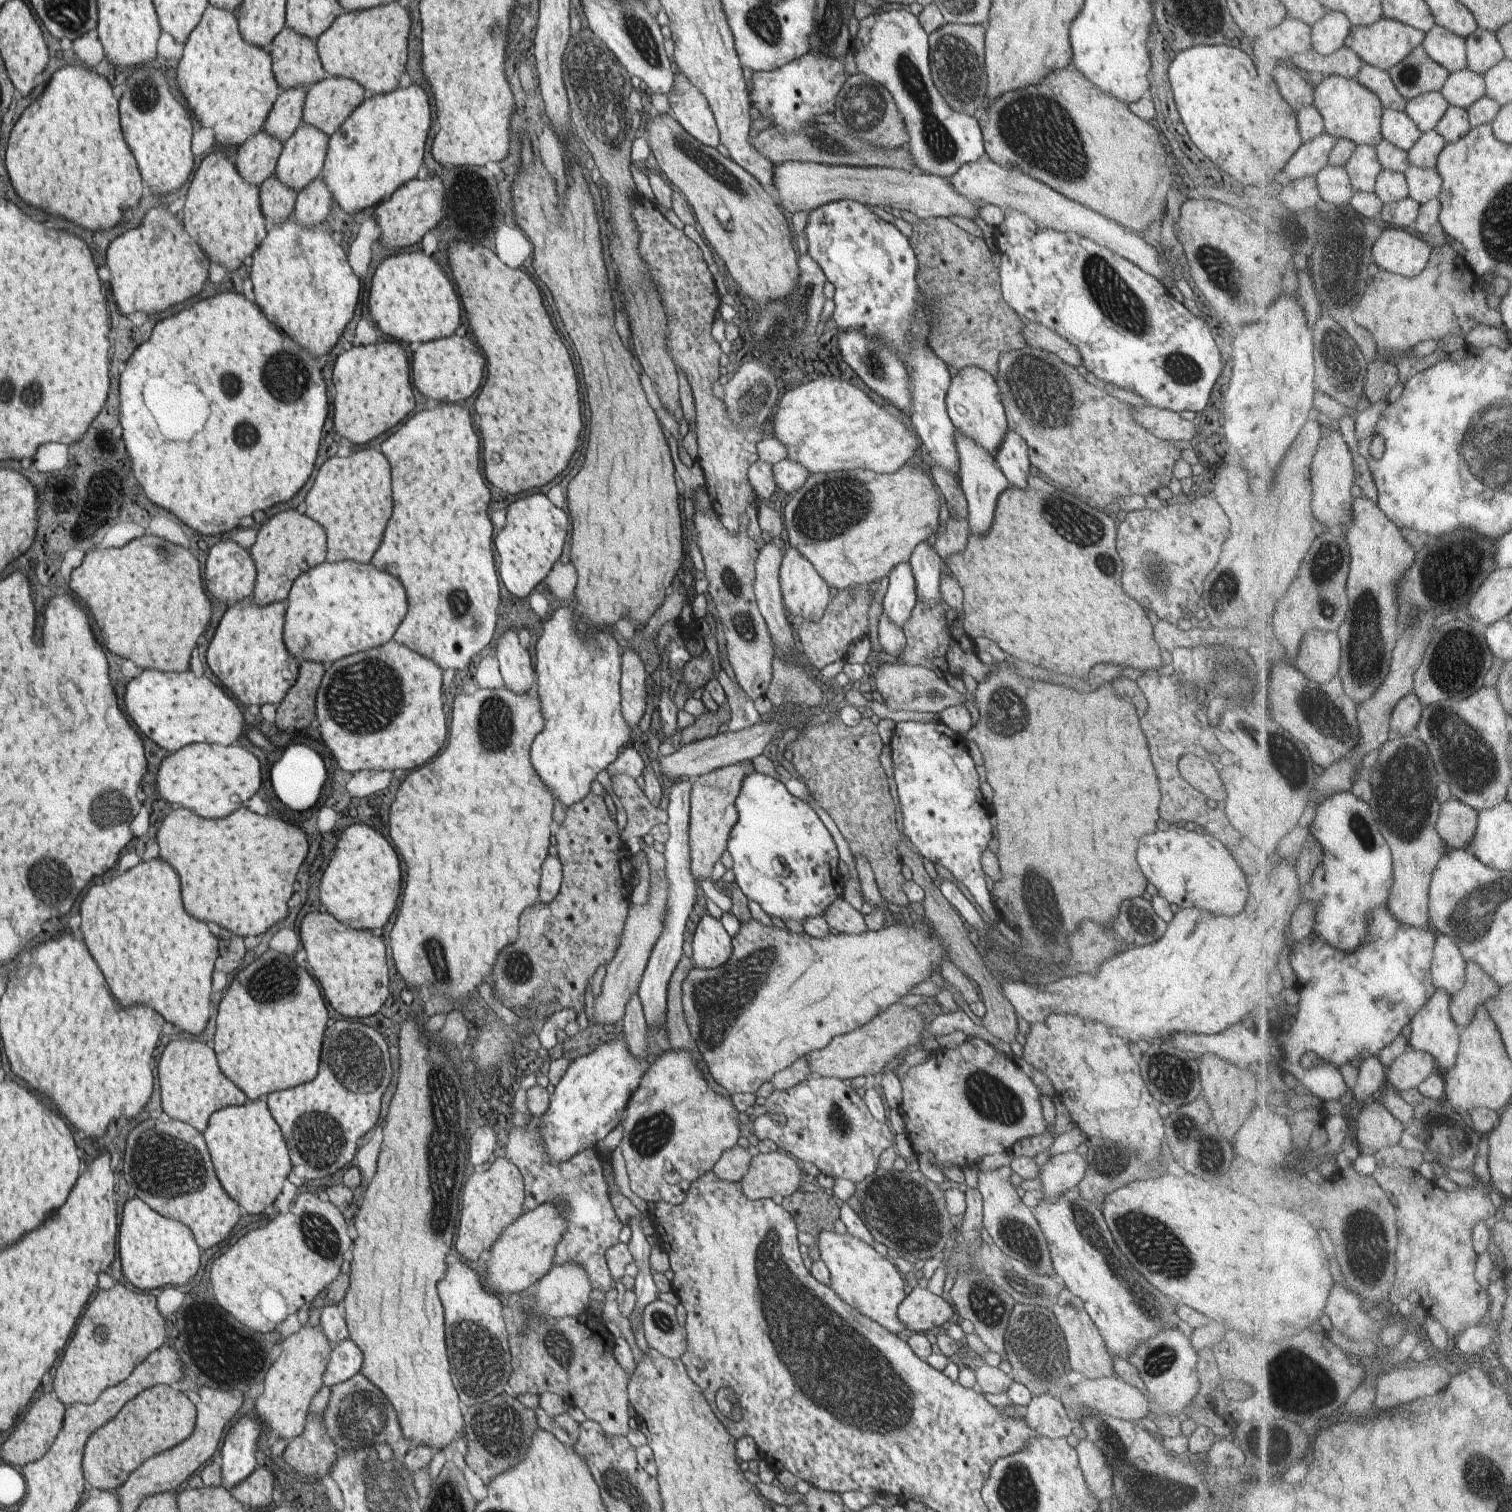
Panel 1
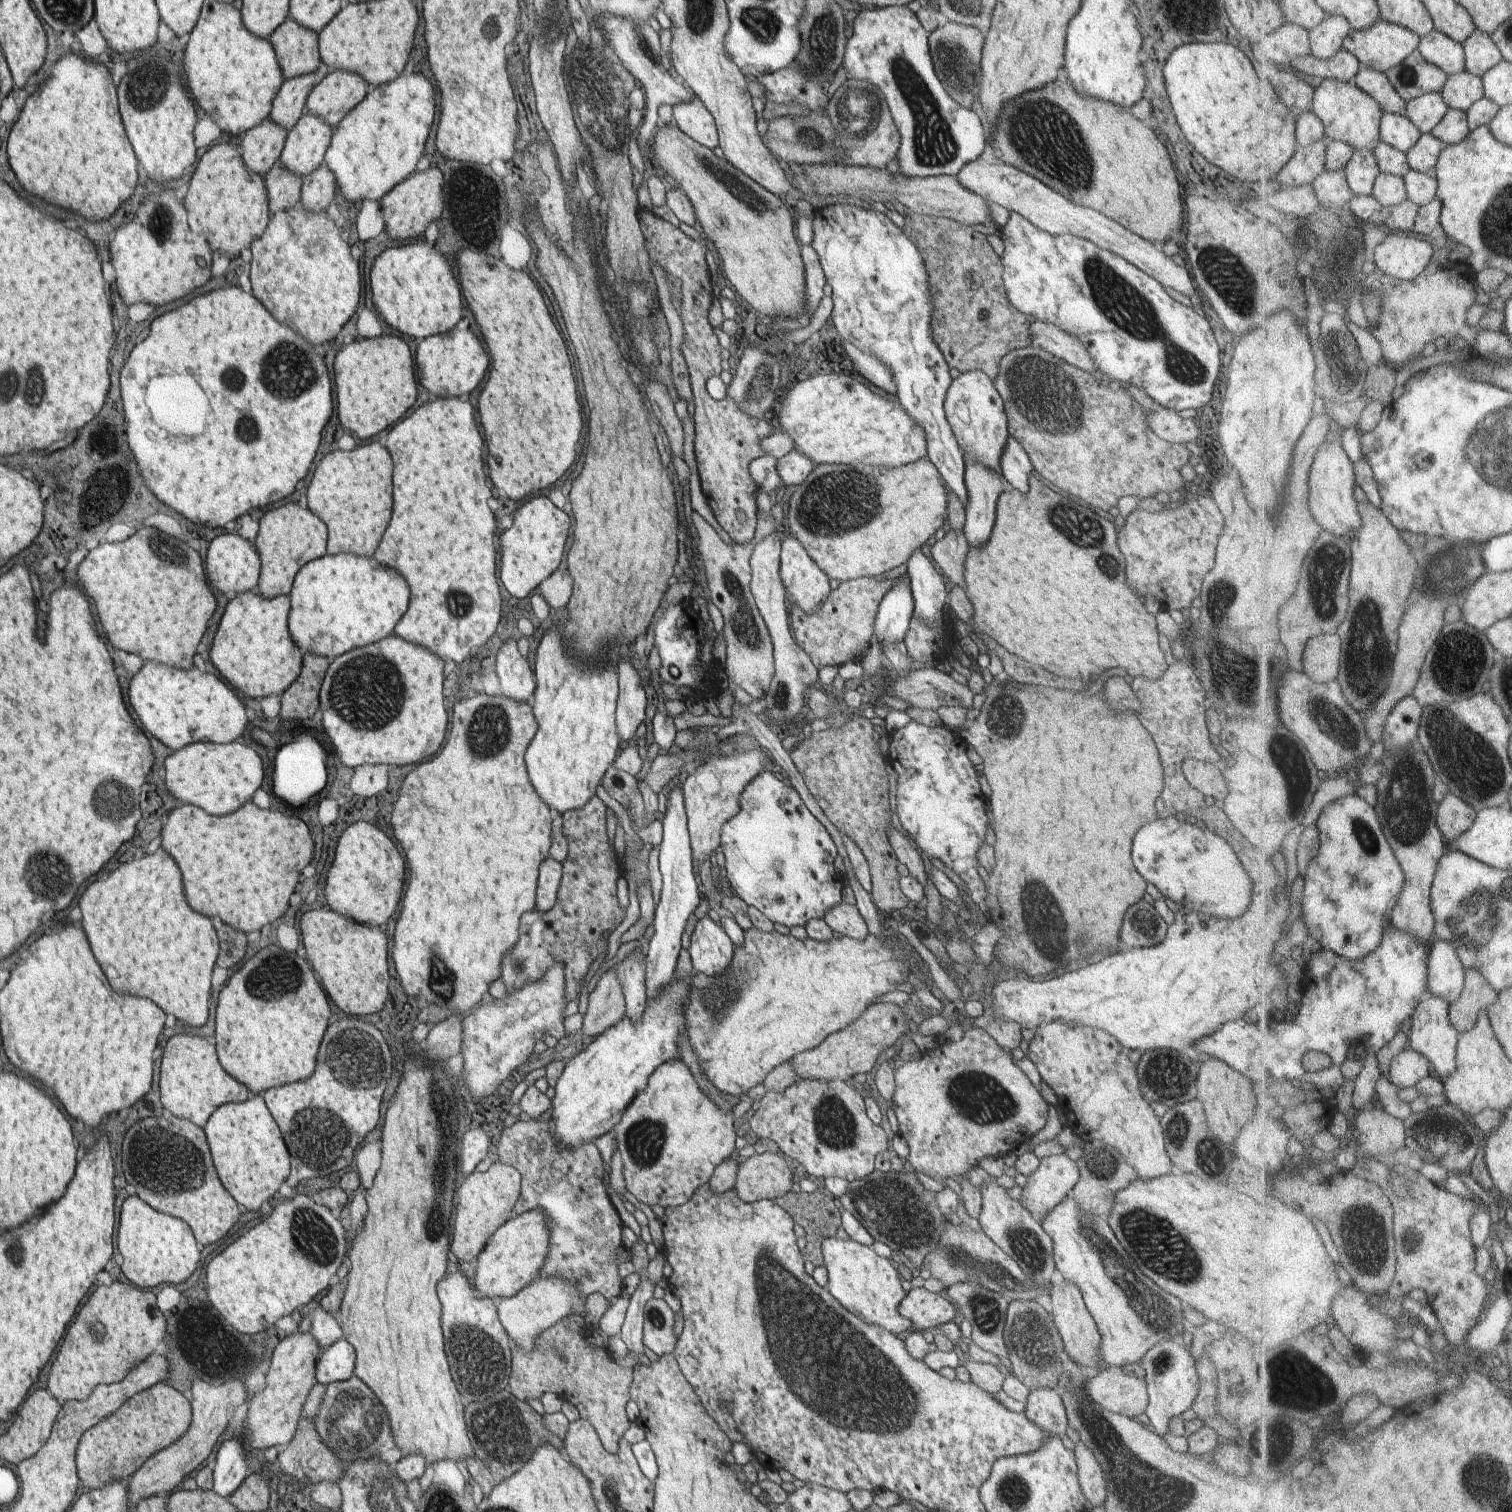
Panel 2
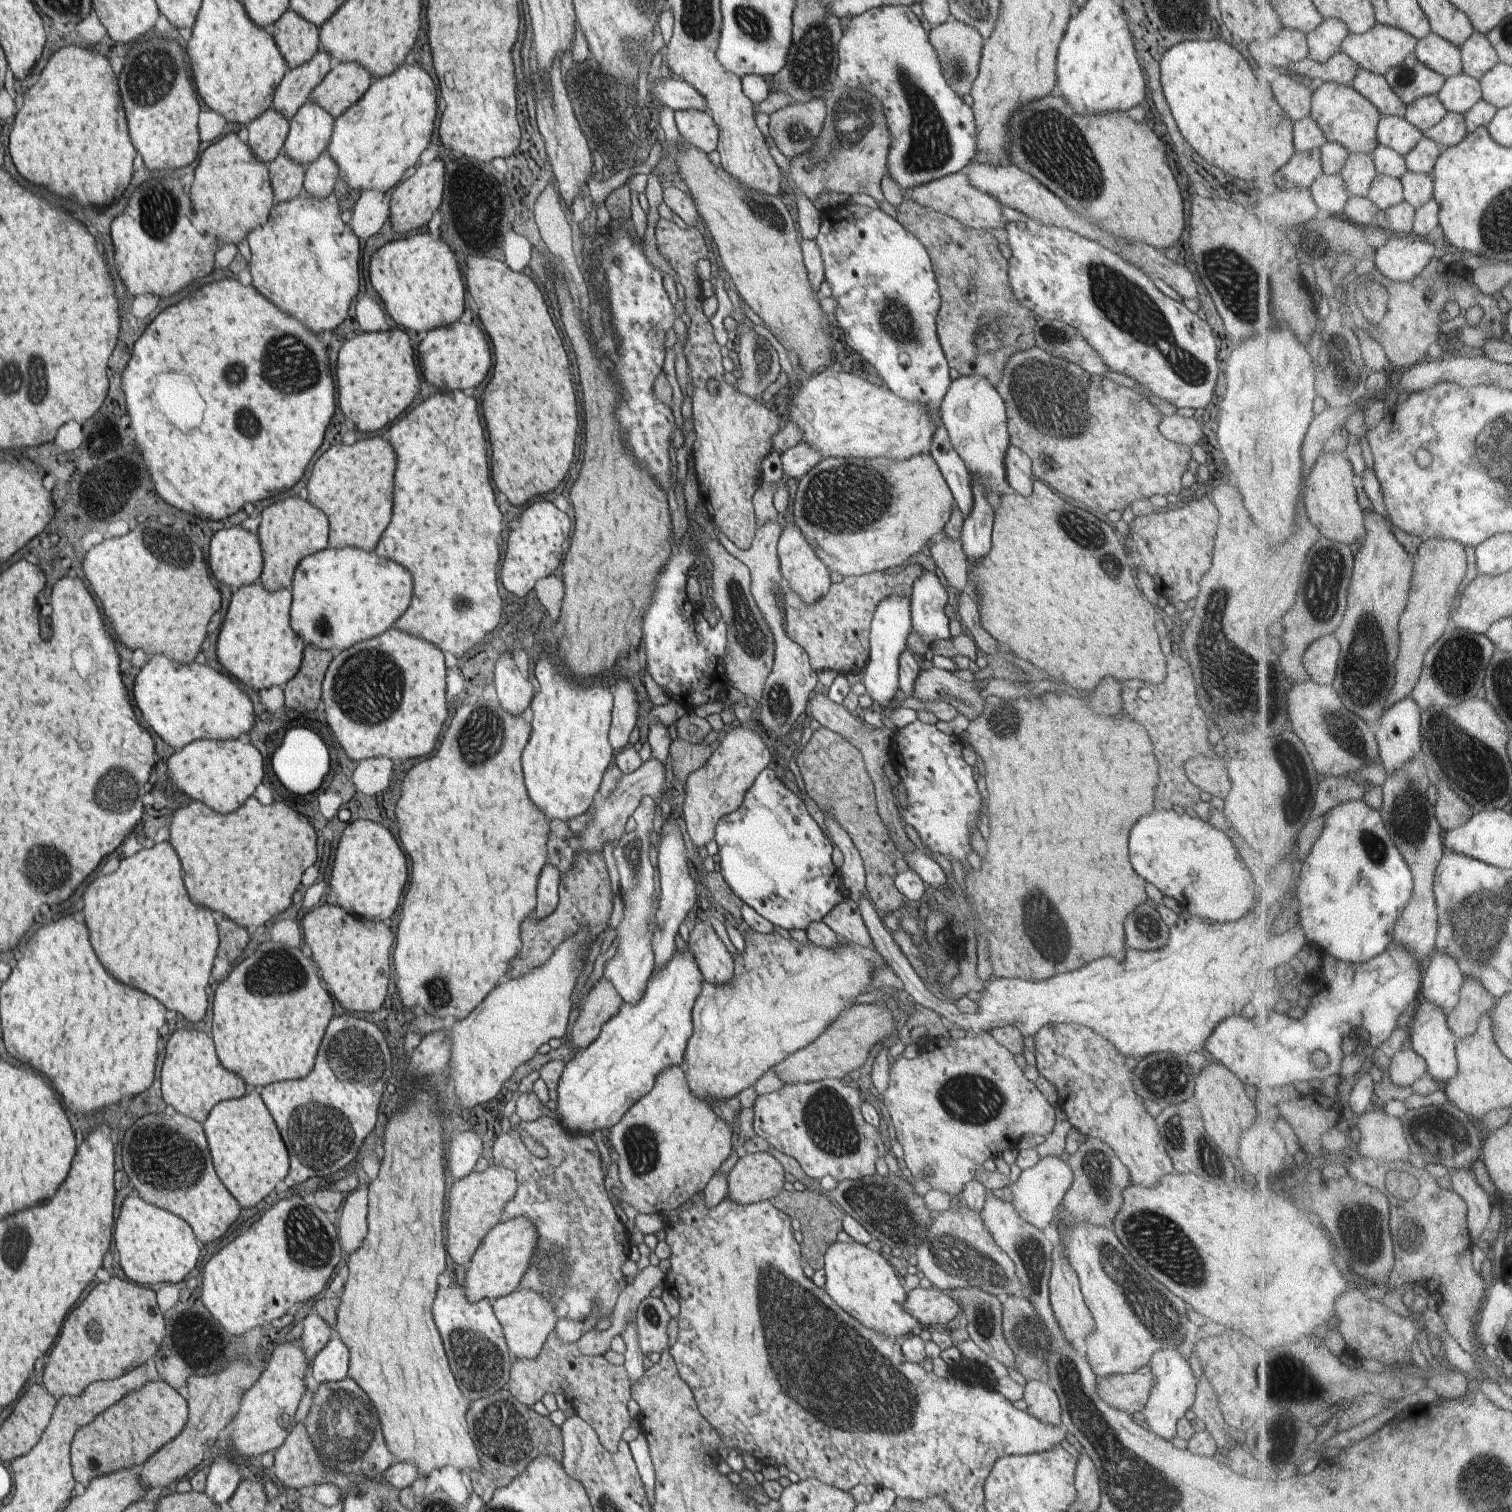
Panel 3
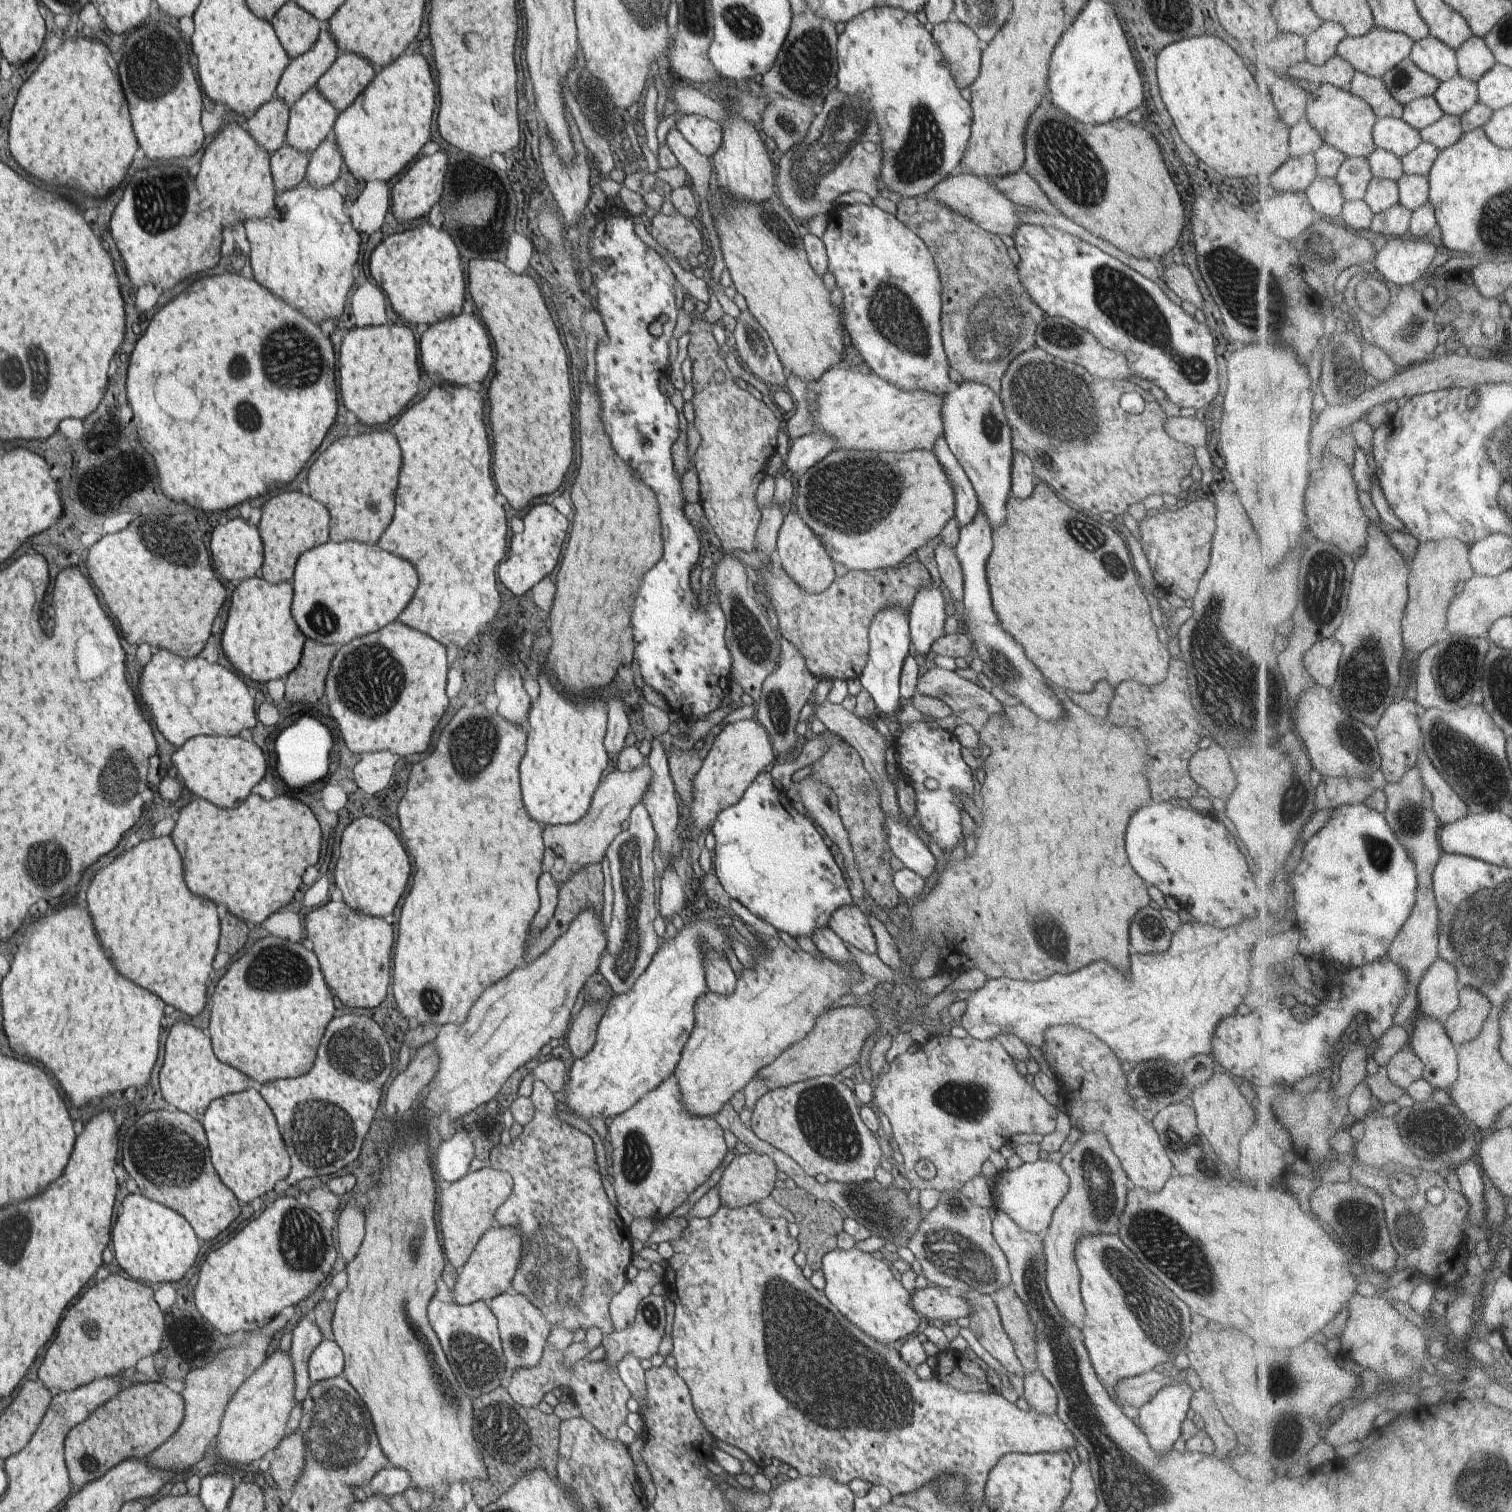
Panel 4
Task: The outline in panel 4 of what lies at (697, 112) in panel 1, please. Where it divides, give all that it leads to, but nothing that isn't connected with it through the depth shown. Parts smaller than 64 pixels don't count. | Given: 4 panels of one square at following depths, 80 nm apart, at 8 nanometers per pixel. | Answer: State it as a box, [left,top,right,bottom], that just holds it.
[676,115,724,156]

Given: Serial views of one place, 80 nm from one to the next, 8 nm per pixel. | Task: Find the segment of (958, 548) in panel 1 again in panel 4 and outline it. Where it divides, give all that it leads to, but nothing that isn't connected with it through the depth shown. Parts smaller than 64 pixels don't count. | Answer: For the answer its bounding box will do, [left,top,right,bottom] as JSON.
[934,543,964,602]

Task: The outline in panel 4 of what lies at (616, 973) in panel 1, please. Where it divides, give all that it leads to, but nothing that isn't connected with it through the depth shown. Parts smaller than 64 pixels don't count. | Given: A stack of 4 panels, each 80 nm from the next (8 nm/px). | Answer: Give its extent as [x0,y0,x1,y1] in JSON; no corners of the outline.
[563,1000,607,1059]

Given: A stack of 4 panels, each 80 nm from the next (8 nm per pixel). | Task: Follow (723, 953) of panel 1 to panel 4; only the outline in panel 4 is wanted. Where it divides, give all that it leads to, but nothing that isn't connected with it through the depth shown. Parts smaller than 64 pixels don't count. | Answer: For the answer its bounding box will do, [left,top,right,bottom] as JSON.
[704,952,737,995]

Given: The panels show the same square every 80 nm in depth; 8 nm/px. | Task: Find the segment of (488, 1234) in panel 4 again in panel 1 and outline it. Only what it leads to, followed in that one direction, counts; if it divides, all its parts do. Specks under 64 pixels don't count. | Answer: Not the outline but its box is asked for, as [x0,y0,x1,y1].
[485,1203,567,1294]

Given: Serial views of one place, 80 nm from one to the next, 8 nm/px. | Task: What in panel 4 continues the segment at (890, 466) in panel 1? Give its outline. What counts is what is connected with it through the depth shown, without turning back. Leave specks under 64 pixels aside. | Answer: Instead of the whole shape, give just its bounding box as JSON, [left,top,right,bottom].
[808,365,945,453]

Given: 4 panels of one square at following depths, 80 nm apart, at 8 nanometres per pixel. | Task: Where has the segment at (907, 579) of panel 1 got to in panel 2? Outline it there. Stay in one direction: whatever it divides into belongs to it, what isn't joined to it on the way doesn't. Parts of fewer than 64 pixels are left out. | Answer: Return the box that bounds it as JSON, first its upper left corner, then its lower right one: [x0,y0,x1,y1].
[873,579,914,644]

